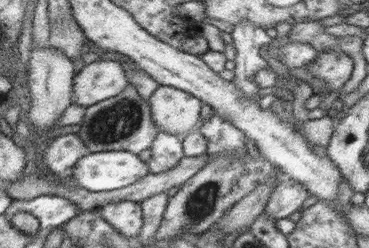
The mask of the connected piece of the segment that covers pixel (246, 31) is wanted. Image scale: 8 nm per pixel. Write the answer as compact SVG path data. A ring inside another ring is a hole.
M245 16L234 24L231 35L236 47L236 68L232 71L235 74L232 83L251 101L261 103L262 96L257 95L260 87L256 86L253 79L260 69L265 69L268 65L260 55L260 48L271 45L272 39L264 28L260 28Z

